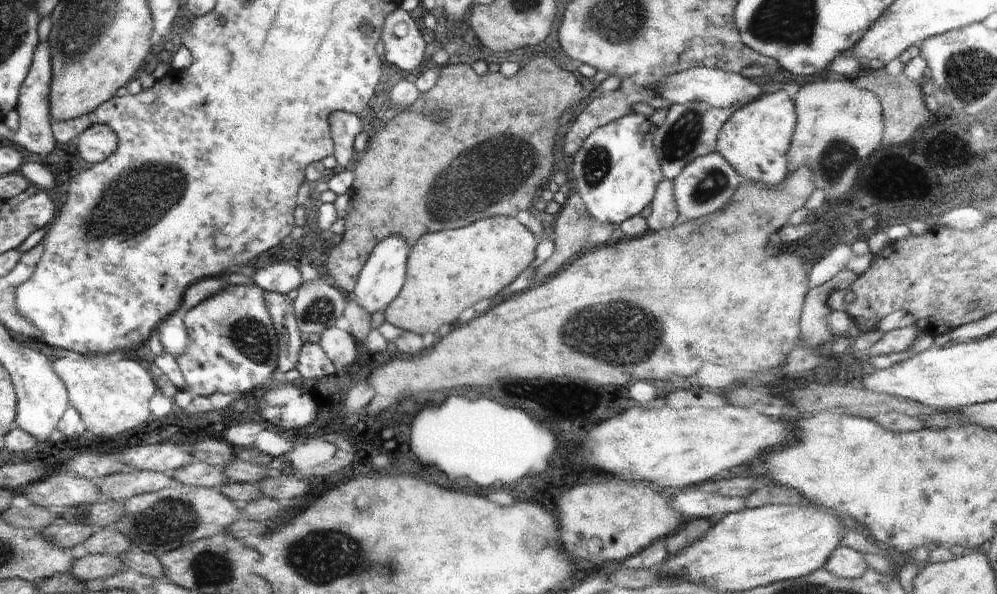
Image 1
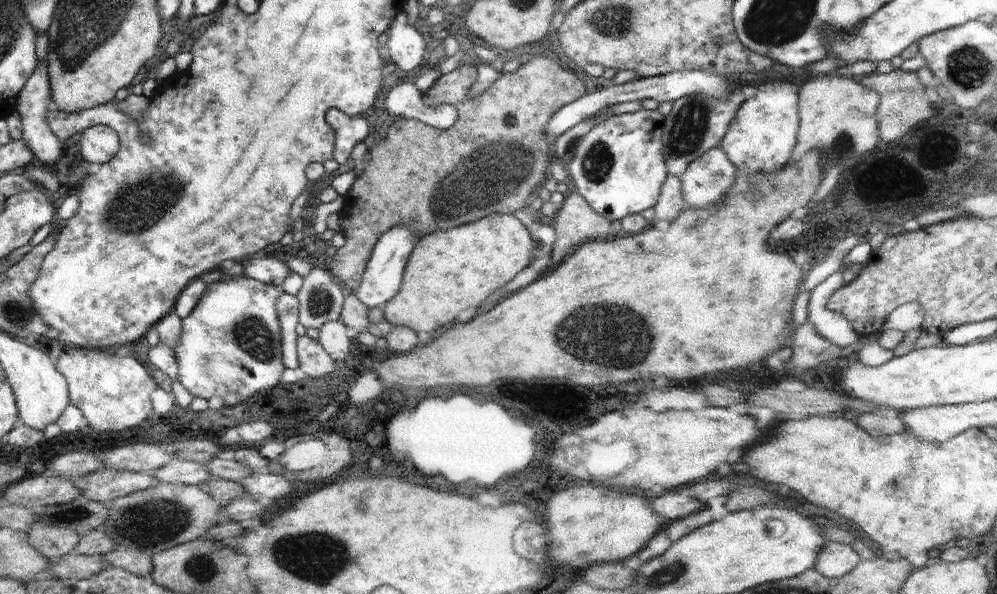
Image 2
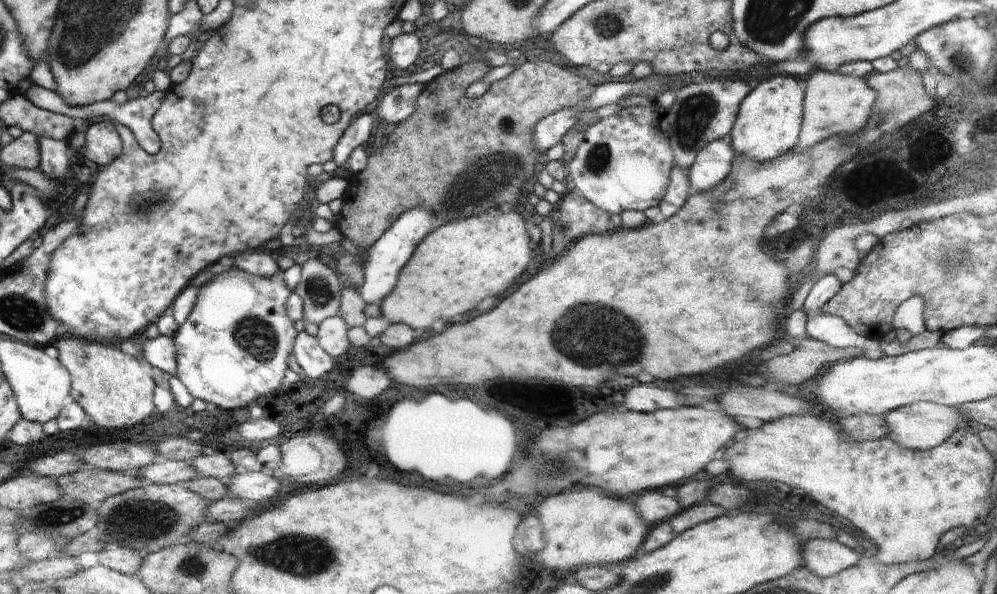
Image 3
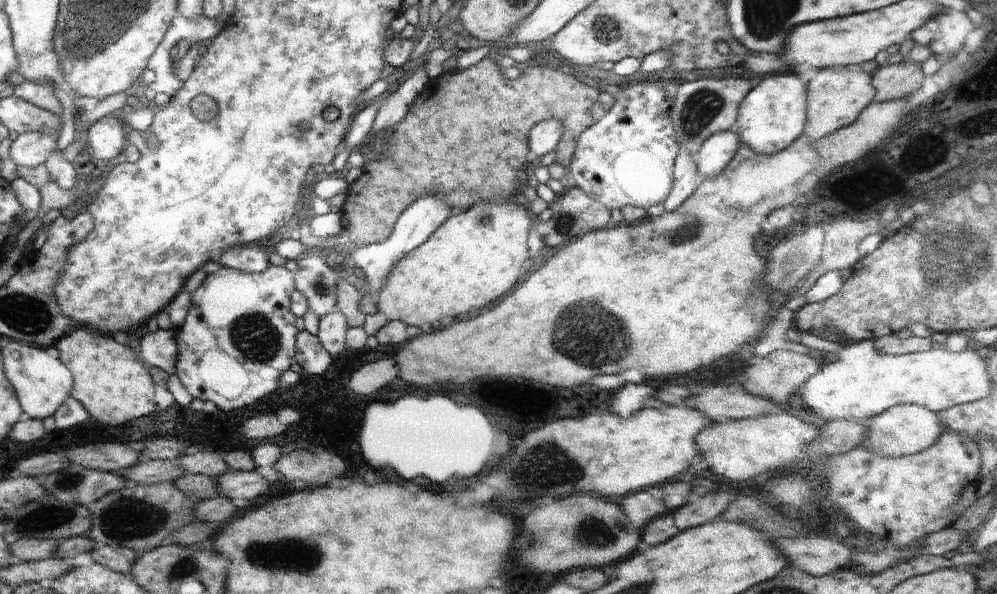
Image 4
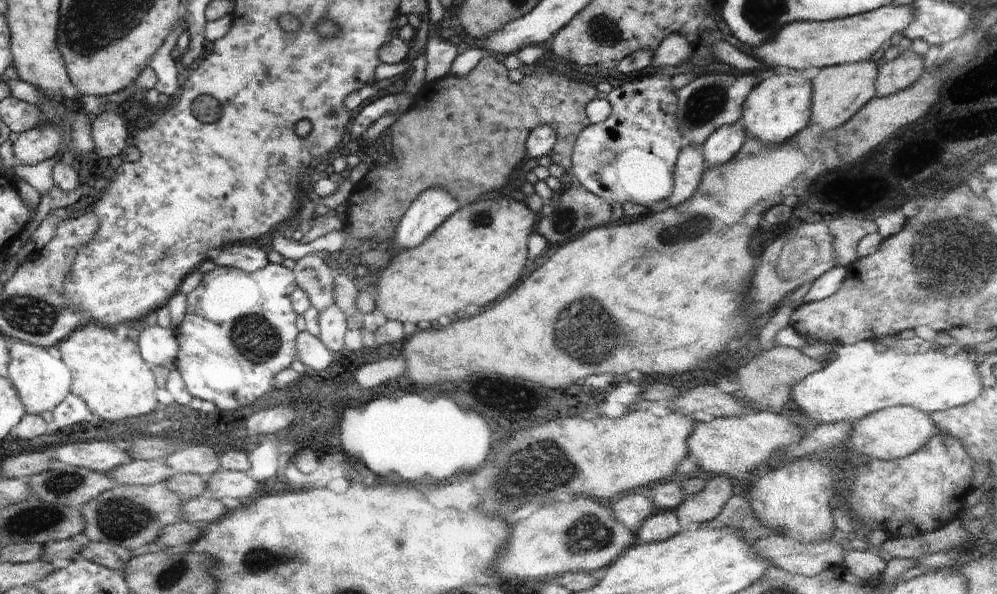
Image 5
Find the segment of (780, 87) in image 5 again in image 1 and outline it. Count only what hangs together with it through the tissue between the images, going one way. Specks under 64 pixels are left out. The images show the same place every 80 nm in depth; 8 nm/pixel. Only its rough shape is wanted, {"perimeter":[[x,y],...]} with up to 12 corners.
{"perimeter":[[778,84],[738,107],[717,150],[746,182],[789,173],[797,123]]}

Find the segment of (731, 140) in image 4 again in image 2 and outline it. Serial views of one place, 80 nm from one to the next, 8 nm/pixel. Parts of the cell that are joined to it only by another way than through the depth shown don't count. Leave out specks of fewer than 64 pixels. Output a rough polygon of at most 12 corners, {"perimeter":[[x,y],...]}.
{"perimeter":[[720,144],[679,176],[685,206],[712,206],[737,171]]}

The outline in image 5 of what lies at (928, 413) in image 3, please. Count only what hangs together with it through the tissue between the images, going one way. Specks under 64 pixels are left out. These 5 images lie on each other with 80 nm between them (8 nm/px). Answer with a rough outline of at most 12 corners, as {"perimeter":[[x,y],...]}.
{"perimeter":[[907,406],[853,422],[844,458],[885,461],[921,449],[937,430]]}

